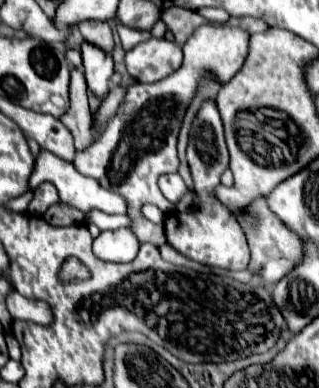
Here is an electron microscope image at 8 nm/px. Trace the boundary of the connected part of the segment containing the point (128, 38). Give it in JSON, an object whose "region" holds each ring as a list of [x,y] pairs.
{"region":[[[120,27],[118,29],[118,35],[120,35],[120,41],[122,41],[124,51],[130,51],[134,45],[150,39],[150,33],[148,31],[126,31],[126,27]]]}

